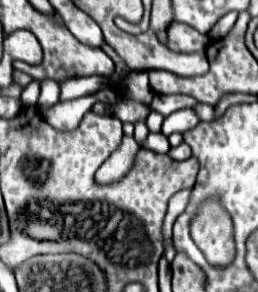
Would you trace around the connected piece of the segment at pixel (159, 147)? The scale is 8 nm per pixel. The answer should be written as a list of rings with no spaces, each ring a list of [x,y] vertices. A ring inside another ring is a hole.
[[[149,134],[147,140],[145,140],[145,148],[147,150],[153,150],[157,154],[167,154],[169,152],[167,136],[163,136],[163,134]]]

